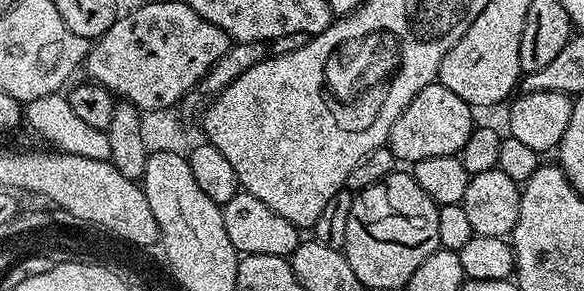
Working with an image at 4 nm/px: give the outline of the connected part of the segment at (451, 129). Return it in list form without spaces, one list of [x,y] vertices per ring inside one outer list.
[[[441,83],[424,87],[396,119],[388,147],[399,162],[407,163],[432,159],[432,155],[461,154],[464,143],[468,143],[468,135],[476,127],[476,120],[470,113],[473,113],[471,105],[460,99],[456,91],[448,91]]]

